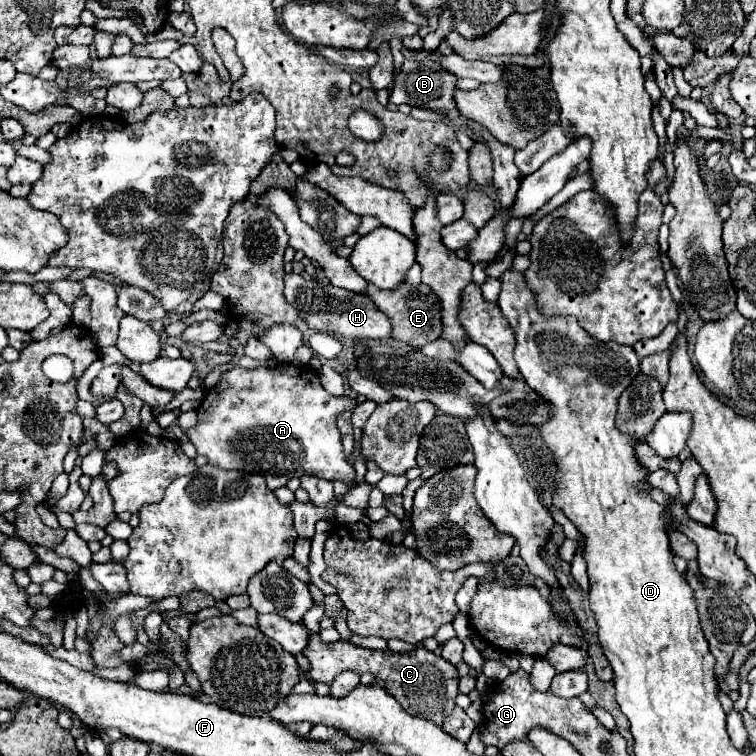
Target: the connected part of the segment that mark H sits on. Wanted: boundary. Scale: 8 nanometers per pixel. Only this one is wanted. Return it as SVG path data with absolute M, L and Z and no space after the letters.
M286 274L284 276L286 288L284 296L288 302L298 310L300 318L308 324L310 330L314 332L328 332L334 336L344 336L350 340L388 340L392 336L392 322L390 318L374 304L374 300L366 294L358 294L352 290L340 290L332 284L320 286L310 282L308 278L300 274Z

